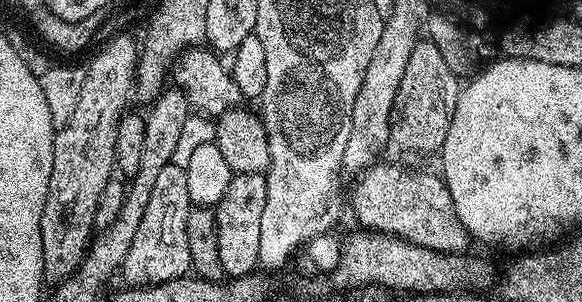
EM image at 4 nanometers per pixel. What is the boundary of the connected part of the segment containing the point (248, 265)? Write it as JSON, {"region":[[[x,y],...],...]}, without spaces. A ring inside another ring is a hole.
{"region":[[[233,174],[222,201],[214,208],[216,212],[216,232],[218,233],[218,257],[222,257],[225,276],[237,279],[253,274],[260,267],[258,257],[258,237],[262,230],[262,212],[266,205],[266,174]]]}

